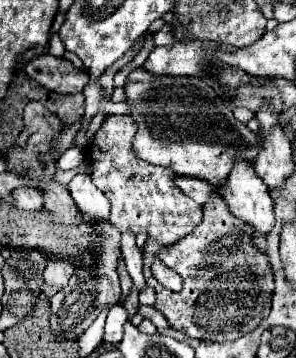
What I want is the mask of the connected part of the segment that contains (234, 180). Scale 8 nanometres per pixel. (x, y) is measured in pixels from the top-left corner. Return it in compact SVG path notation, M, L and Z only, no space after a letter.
M246 161L234 165L228 183L222 187L222 197L232 215L248 223L254 235L266 237L272 231L274 213L270 191Z

